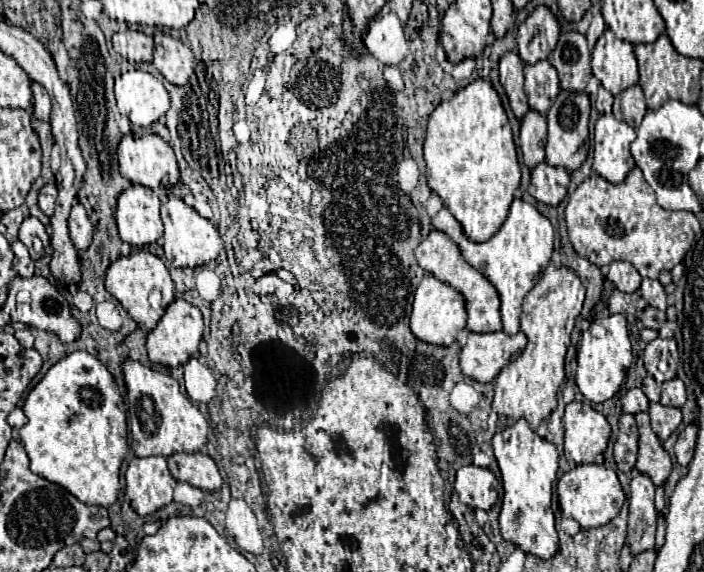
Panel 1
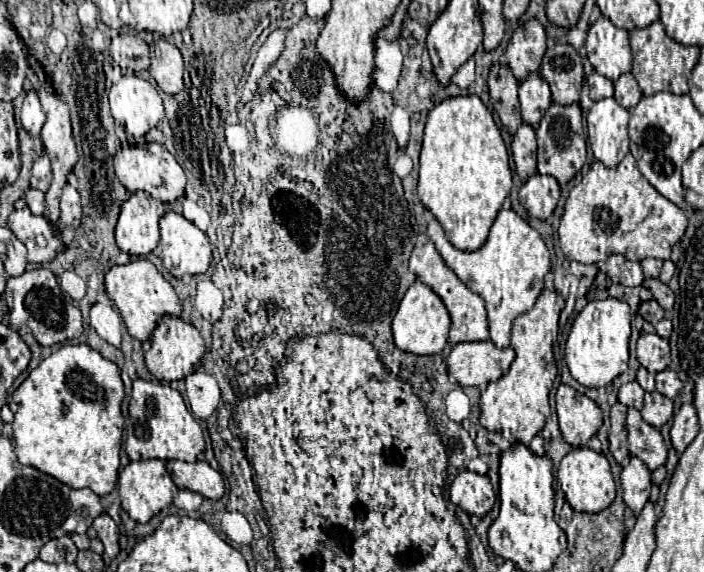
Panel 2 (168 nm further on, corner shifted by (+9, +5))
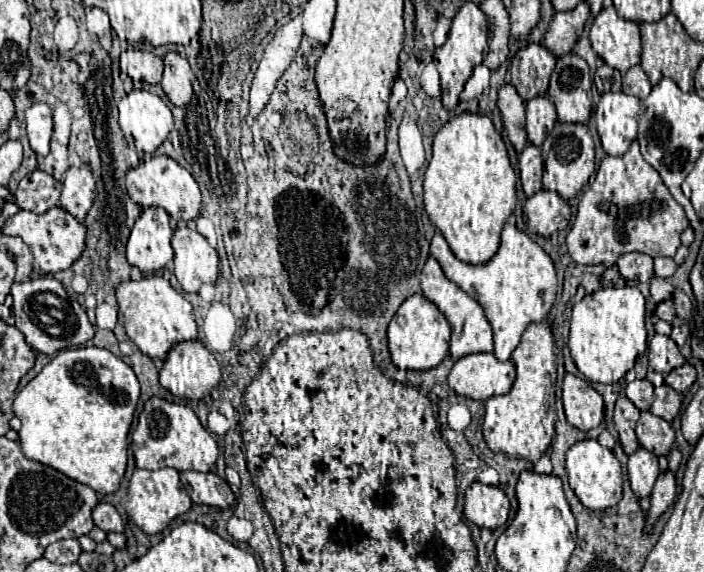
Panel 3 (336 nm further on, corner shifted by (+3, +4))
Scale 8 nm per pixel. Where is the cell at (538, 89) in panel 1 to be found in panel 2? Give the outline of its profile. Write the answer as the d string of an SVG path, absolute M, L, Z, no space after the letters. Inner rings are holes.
M529 74L529 78L519 84L519 100L523 122L535 128L551 104L549 84L539 74Z

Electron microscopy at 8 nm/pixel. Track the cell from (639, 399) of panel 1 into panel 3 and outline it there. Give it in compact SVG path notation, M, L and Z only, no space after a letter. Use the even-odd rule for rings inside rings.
M635 379L625 387L625 395L637 409L645 411L651 407L653 401L653 385L647 379Z

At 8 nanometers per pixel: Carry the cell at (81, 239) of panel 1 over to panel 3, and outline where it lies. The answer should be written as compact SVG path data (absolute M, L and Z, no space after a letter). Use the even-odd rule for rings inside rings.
M87 165L71 167L65 173L63 189L61 189L61 207L71 213L75 219L85 219L95 193L95 179Z

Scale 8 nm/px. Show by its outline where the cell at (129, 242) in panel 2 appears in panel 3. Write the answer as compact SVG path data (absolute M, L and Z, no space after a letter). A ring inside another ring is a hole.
M147 207L135 221L127 241L127 261L143 273L155 273L173 257L171 239L173 229L163 207Z

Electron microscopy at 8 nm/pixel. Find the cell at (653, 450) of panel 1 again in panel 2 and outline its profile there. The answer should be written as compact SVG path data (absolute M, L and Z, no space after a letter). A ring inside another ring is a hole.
M629 408L627 412L627 430L629 430L629 452L631 456L641 458L649 470L655 470L667 460L667 446L657 428L647 424L639 410Z

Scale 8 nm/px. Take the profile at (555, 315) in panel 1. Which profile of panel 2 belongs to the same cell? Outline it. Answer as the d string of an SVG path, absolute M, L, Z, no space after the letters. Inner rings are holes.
M543 290L535 306L521 314L511 330L511 348L515 350L515 360L505 376L491 382L485 392L481 392L481 426L491 432L509 432L515 442L529 446L531 438L541 432L551 410L549 392L557 376L553 342L559 332L559 312L565 306L563 298L555 290Z

